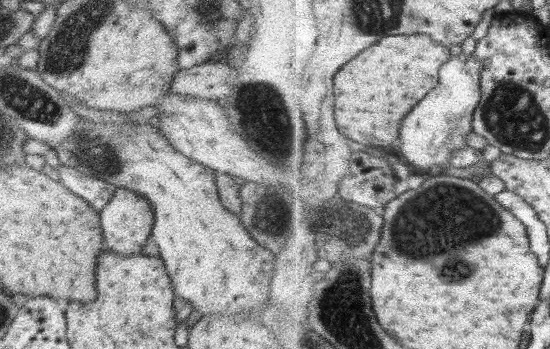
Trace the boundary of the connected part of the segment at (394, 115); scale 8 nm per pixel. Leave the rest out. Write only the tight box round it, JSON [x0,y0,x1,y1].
[335,34,451,146]

